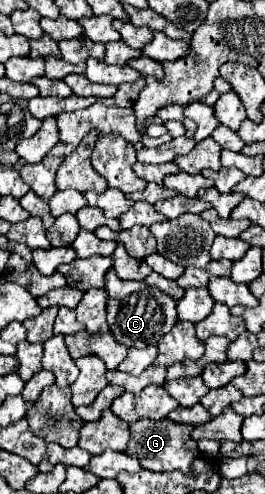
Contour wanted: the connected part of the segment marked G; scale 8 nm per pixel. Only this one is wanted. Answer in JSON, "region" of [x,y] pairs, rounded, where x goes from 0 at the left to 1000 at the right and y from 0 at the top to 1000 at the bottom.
{"region":[[[638,846],[608,850],[517,850],[487,862],[494,870],[494,891],[479,899],[479,911],[494,923],[517,923],[532,931],[547,951],[577,955],[645,955],[645,951],[683,951],[713,960],[713,943],[736,927],[751,927],[743,895],[721,887],[728,862],[713,858],[668,858]]]}

